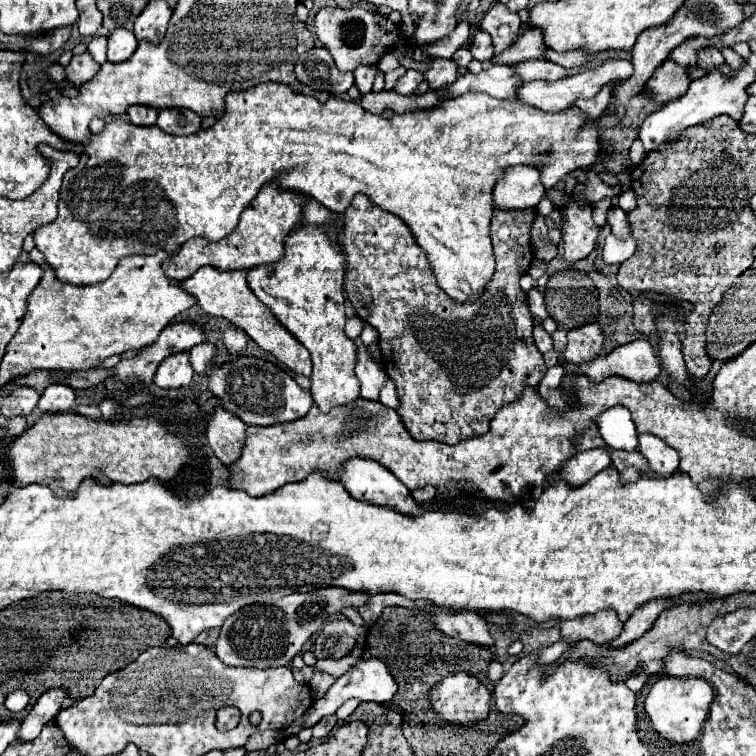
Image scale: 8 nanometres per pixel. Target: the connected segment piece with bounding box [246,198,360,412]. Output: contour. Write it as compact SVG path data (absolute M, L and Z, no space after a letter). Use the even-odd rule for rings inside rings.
M308 198L304 204L302 224L284 238L284 256L274 264L260 264L248 270L248 286L262 300L280 324L290 330L312 356L310 392L322 412L348 404L360 394L360 382L354 374L356 342L344 334L344 270L346 256L342 252L338 232L326 232L324 224L332 222L334 212L318 200Z

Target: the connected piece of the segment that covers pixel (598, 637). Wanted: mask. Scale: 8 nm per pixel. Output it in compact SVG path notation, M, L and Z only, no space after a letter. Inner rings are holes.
M598 612L596 616L562 620L562 630L560 630L562 640L568 644L578 640L604 644L614 640L620 632L622 632L622 624L618 616L612 616L612 612Z

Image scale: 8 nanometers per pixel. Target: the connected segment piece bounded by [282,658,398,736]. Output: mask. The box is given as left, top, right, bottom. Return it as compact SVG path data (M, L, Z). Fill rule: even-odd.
M362 658L350 672L346 672L344 676L340 676L340 678L332 684L332 688L326 692L324 698L314 700L314 704L308 708L308 712L304 712L304 716L300 716L298 720L294 720L282 734L284 734L284 736L296 736L302 728L312 728L312 726L314 726L318 720L322 720L324 716L334 714L334 712L336 712L346 700L350 700L350 698L356 698L356 700L360 700L360 702L388 704L388 702L394 698L396 692L398 692L398 684L396 684L396 680L392 678L392 674L388 672L386 664L380 662L380 660L376 660L376 658L370 658L370 660Z

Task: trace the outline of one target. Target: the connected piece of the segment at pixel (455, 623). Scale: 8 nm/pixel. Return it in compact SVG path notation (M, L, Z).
M434 606L430 610L430 614L436 622L436 628L440 628L444 634L460 638L468 644L478 644L478 646L484 646L484 648L492 648L494 640L490 636L488 624L476 612L464 610L464 612L452 614L450 610Z

